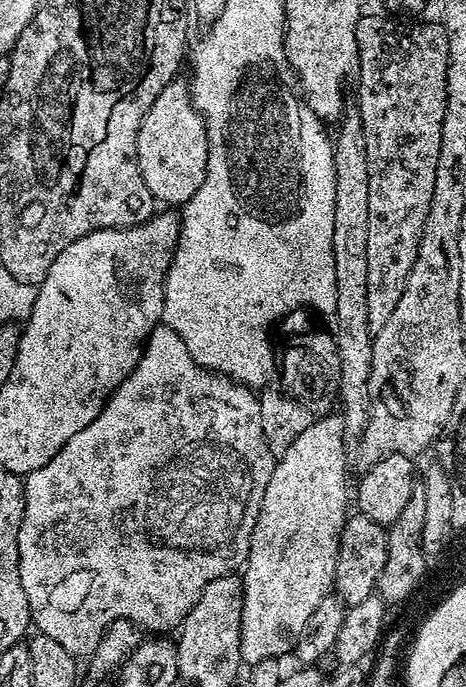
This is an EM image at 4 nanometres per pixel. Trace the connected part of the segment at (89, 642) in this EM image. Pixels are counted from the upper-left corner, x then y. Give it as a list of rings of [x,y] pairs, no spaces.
[[[163,326],[153,328],[152,333],[142,345],[140,361],[134,366],[134,370],[130,370],[128,377],[112,391],[112,396],[104,404],[98,418],[94,418],[94,422],[90,422],[90,426],[78,430],[78,434],[74,434],[74,438],[70,438],[70,442],[66,442],[66,446],[62,446],[62,450],[58,450],[58,454],[54,454],[54,458],[50,458],[50,462],[46,462],[46,466],[42,466],[23,477],[24,513],[22,514],[22,526],[18,530],[18,570],[22,578],[22,590],[26,590],[26,602],[30,606],[35,631],[46,638],[54,638],[54,642],[59,642],[66,650],[70,650],[72,656],[88,658],[98,650],[98,642],[103,638],[104,631],[110,626],[110,622],[115,620],[134,622],[148,634],[168,634],[171,633],[168,632],[171,628],[172,631],[179,629],[180,625],[184,623],[186,614],[190,614],[194,602],[198,602],[198,598],[202,598],[202,590],[206,590],[206,586],[210,586],[210,582],[214,582],[214,578],[230,576],[243,569],[250,550],[250,538],[254,534],[254,522],[258,522],[258,514],[262,506],[262,494],[266,494],[266,482],[270,482],[270,474],[274,470],[276,462],[277,457],[272,455],[270,446],[266,446],[266,434],[262,434],[262,406],[260,405],[259,395],[244,384],[231,380],[229,376],[224,376],[221,372],[214,372],[210,368],[204,368],[196,362],[190,354],[190,350],[186,350],[186,342],[182,342],[182,338],[178,338],[178,334],[174,334],[174,330]]]

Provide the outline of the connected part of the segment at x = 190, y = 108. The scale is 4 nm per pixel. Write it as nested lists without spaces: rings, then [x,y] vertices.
[[[187,79],[171,80],[166,90],[154,98],[154,106],[146,110],[146,118],[142,118],[136,139],[136,157],[142,170],[142,182],[146,182],[150,194],[161,205],[182,206],[194,198],[198,186],[202,186],[202,178],[206,178],[208,139],[204,120],[193,104]]]

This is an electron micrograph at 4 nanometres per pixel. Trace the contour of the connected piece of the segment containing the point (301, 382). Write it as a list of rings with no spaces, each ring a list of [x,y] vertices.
[[[311,330],[297,336],[289,336],[283,342],[284,353],[279,353],[278,356],[278,380],[280,376],[279,383],[283,391],[302,402],[302,406],[306,406],[306,410],[310,410],[313,417],[329,415],[340,394],[338,346],[331,331]]]

